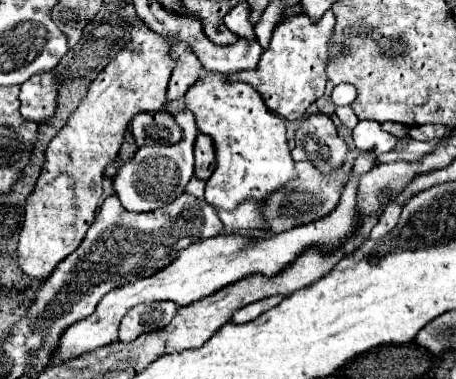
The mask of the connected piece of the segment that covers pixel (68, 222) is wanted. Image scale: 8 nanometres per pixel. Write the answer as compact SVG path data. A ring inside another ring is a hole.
M141 17L133 21L131 27L131 39L127 45L111 59L111 63L91 81L85 97L79 101L77 109L71 111L67 123L61 127L61 131L55 135L55 139L49 143L45 151L45 165L41 171L41 177L37 181L35 191L29 195L25 203L25 223L23 231L19 235L19 267L27 277L49 277L51 271L57 267L59 261L63 261L69 253L75 251L75 247L83 241L89 223L95 219L95 211L99 207L101 199L101 179L103 169L107 163L111 163L121 147L123 133L135 113L141 111L159 111L165 103L165 89L169 75L173 71L173 57L169 55L171 47L177 45L177 39L163 37L155 33Z

